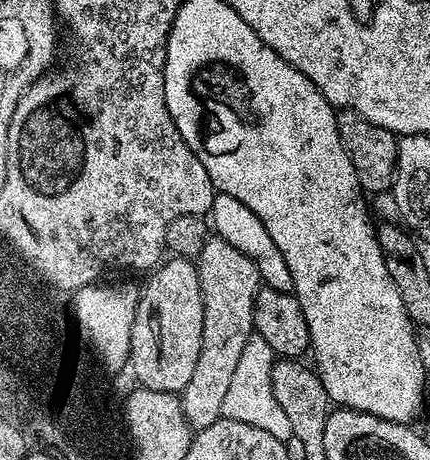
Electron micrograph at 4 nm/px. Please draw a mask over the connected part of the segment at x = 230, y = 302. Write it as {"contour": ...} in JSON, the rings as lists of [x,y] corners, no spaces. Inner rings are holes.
{"contour":[[[220,238],[209,239],[195,263],[203,298],[203,336],[190,381],[179,393],[179,403],[186,420],[200,430],[222,419],[223,398],[235,372],[235,362],[239,362],[241,347],[254,331],[253,303],[263,281],[255,262]]]}

